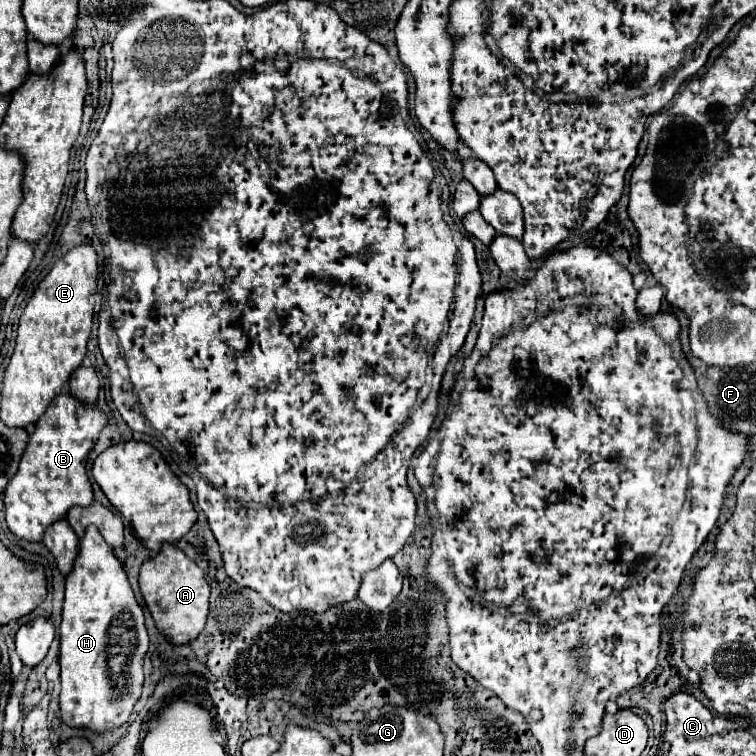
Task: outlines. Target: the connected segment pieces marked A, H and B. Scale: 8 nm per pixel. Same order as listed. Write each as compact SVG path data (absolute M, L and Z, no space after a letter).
M165 544L161 552L147 560L141 566L139 574L139 586L141 594L147 602L147 608L159 628L159 632L169 638L173 644L181 646L197 638L201 630L205 628L207 614L209 614L209 584L205 580L205 572L189 560L177 546Z
M89 526L85 536L81 538L79 554L75 558L73 570L67 576L59 642L61 720L71 728L89 728L97 734L105 734L123 726L129 720L135 702L141 698L143 658L149 650L149 634L145 628L143 608L139 606L131 590L131 584L121 562L93 526Z
M57 396L29 438L17 474L11 478L5 496L5 520L19 540L41 542L45 530L57 520L67 518L73 506L93 502L91 482L85 470L85 458L97 442L99 432L107 426L101 410L87 408L73 396Z

